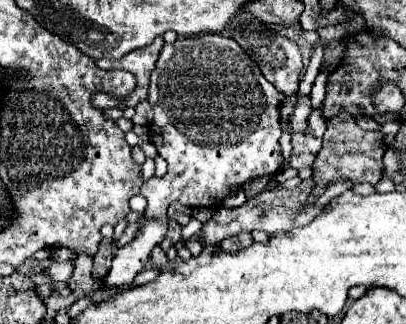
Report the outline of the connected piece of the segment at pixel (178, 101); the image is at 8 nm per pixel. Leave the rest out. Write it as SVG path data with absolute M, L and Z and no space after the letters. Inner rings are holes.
M206 34L178 38L174 44L164 44L156 68L150 76L148 102L154 108L154 120L150 124L150 140L156 146L158 154L168 162L168 172L164 178L154 178L154 186L142 186L142 196L148 200L144 216L138 220L138 234L132 242L118 248L112 258L112 268L104 280L108 288L130 286L138 272L146 268L150 252L158 246L168 230L166 210L172 202L184 206L216 206L232 190L240 188L246 180L274 174L282 168L280 152L280 104L282 94L272 88L272 84L262 76L258 64L238 46L236 40Z

